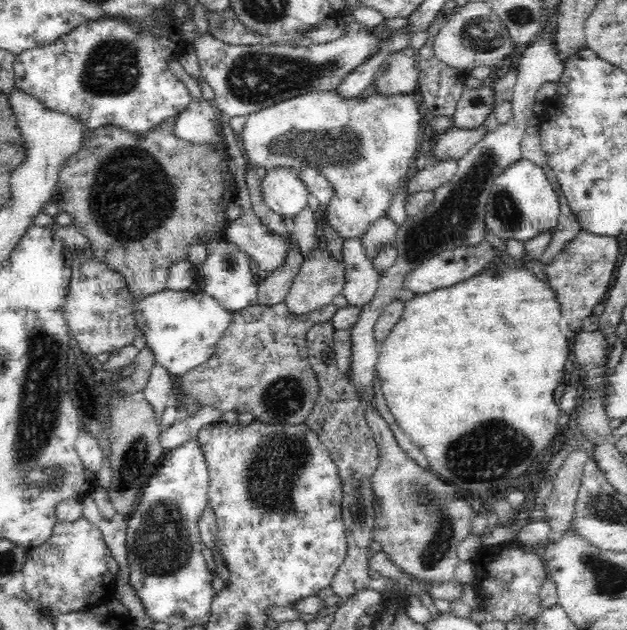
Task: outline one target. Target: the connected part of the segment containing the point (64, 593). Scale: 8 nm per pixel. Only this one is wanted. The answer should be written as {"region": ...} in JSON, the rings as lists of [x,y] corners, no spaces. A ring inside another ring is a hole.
{"region":[[[84,516],[80,519],[76,519],[72,522],[56,522],[52,535],[38,548],[30,549],[25,557],[25,562],[22,566],[22,575],[23,575],[23,594],[32,599],[35,603],[38,603],[42,606],[48,606],[59,613],[71,613],[71,612],[80,612],[89,608],[93,608],[96,605],[102,605],[108,603],[110,599],[114,598],[116,595],[116,578],[110,572],[110,568],[107,566],[107,556],[110,553],[109,549],[106,547],[106,542],[104,541],[103,533],[93,524],[90,523],[88,519]]]}

